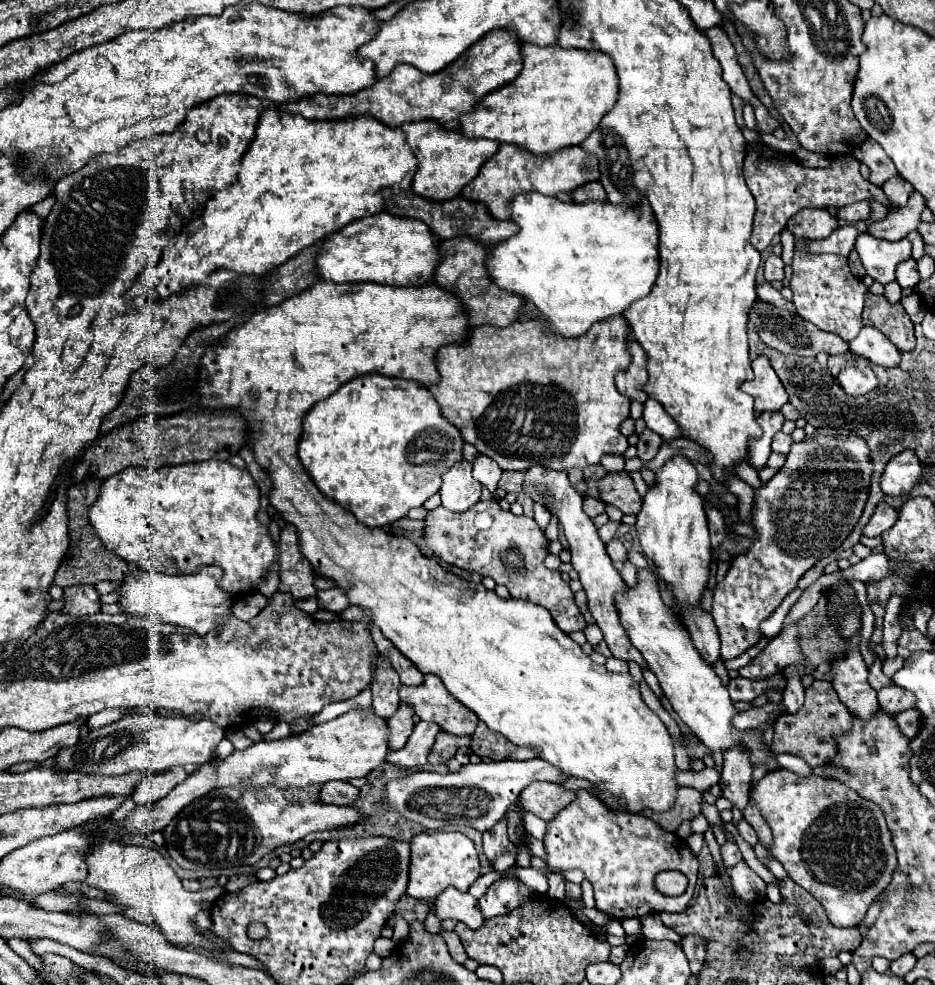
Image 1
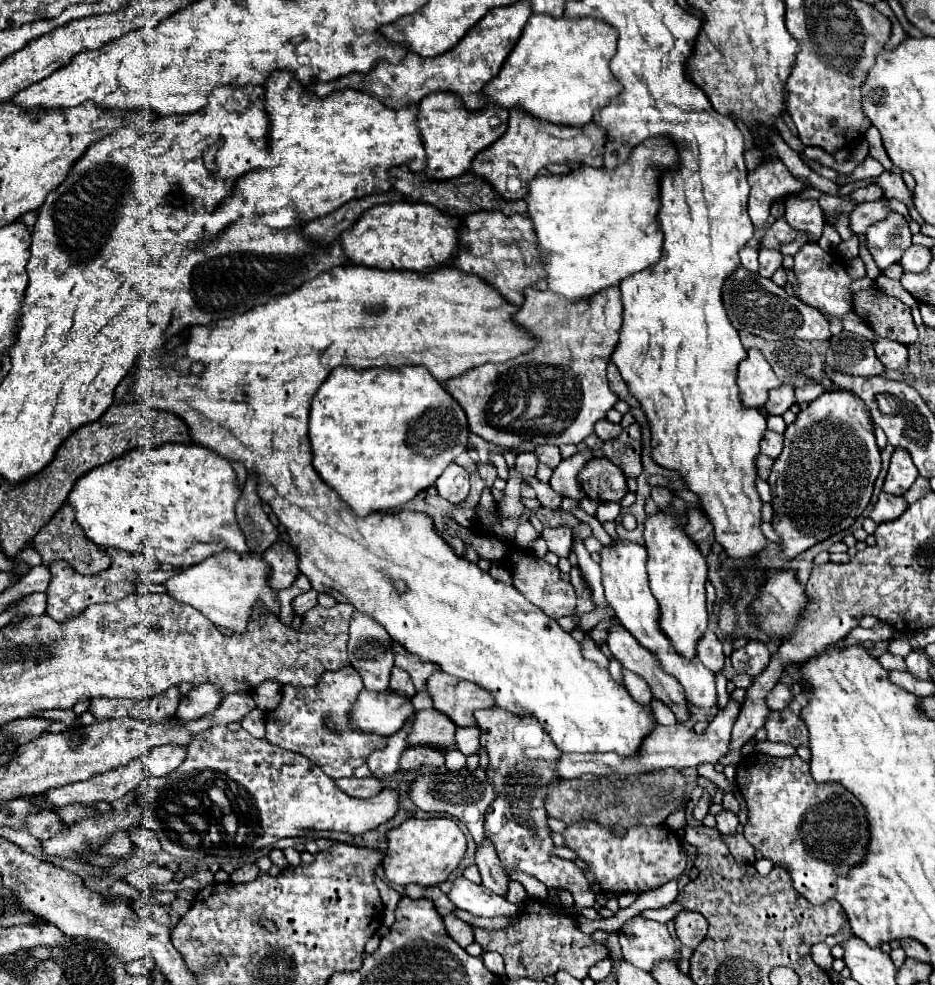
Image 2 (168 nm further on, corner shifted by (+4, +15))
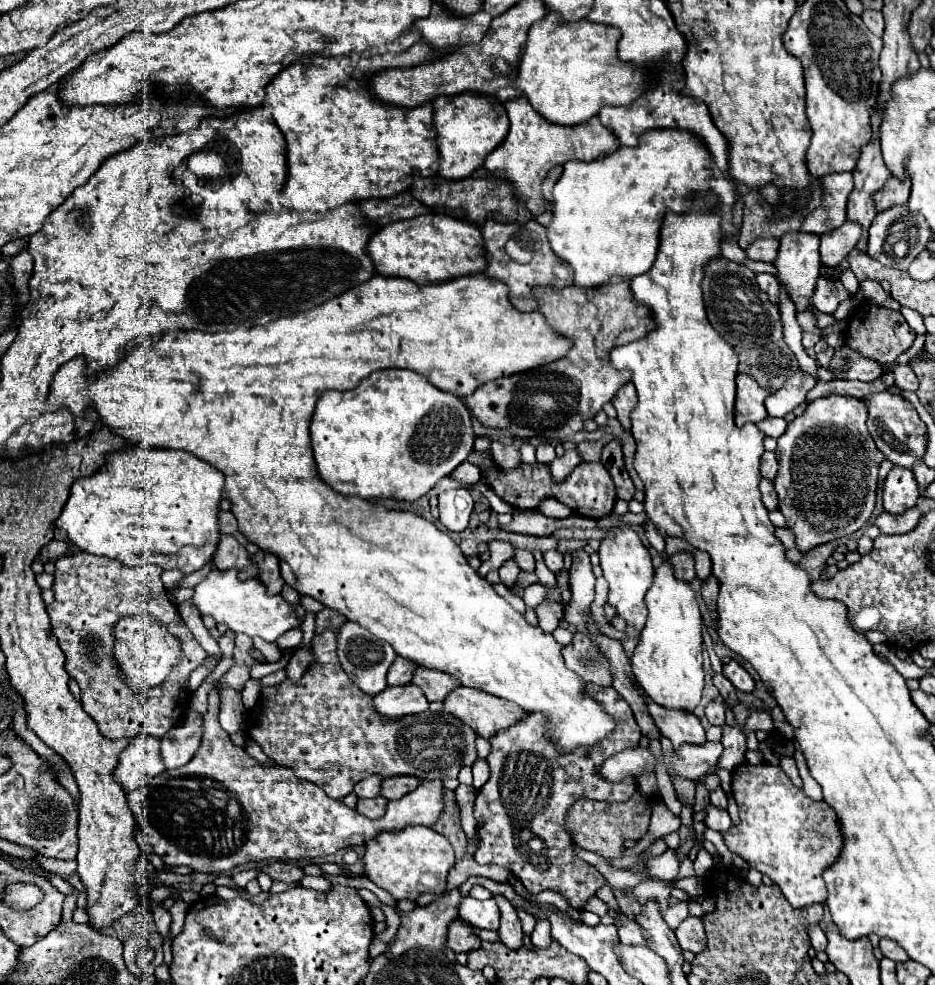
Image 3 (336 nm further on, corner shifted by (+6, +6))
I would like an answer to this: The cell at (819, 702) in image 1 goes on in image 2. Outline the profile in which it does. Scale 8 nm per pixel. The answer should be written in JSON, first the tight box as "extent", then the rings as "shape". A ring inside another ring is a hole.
{"extent":[764,693,808,747],"shape":[[[804,693],[794,697],[792,703],[788,705],[788,709],[772,711],[764,725],[768,731],[768,741],[782,741],[782,743],[788,743],[794,747],[808,743],[808,729],[800,717],[802,707],[806,707]]]}

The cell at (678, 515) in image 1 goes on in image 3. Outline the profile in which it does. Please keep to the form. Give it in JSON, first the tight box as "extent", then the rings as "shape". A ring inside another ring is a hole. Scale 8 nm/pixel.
{"extent":[630,558,704,710],"shape":[[[668,558],[654,572],[654,582],[646,592],[648,620],[640,634],[640,642],[630,658],[632,672],[642,690],[666,708],[694,710],[704,688],[702,670],[702,614],[690,582],[676,578]]]}

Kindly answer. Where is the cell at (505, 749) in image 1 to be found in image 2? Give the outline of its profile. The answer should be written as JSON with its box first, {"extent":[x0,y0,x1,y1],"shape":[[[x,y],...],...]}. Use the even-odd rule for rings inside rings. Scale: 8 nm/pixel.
{"extent":[474,707,596,915],"shape":[[[492,707],[474,713],[480,727],[480,745],[486,749],[490,765],[486,769],[488,783],[494,787],[496,799],[488,807],[484,831],[490,841],[496,841],[496,853],[504,869],[520,869],[546,887],[560,887],[574,895],[576,907],[574,913],[580,915],[580,909],[592,907],[596,893],[590,889],[590,883],[576,863],[560,859],[552,853],[552,831],[546,823],[548,813],[544,809],[544,797],[552,783],[560,781],[556,763],[562,757],[562,751],[552,745],[548,733],[534,717],[520,717],[508,713],[506,709]]]}

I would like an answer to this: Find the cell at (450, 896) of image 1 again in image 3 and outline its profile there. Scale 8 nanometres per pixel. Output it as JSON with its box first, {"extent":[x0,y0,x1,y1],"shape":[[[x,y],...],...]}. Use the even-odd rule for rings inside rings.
{"extent":[458,896,500,930],"shape":[[[464,896],[458,908],[458,916],[476,926],[476,928],[486,928],[486,930],[498,930],[498,920],[500,920],[500,910],[494,902],[494,898],[490,900],[476,900],[472,896]]]}

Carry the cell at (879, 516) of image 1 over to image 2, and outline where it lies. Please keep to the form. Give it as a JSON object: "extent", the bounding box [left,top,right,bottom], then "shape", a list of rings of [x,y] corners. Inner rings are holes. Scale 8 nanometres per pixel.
{"extent":[870,493,908,523],"shape":[[[880,493],[878,503],[874,505],[870,517],[876,523],[886,523],[886,521],[894,521],[898,519],[908,507],[908,501],[904,497],[888,497],[888,493]]]}

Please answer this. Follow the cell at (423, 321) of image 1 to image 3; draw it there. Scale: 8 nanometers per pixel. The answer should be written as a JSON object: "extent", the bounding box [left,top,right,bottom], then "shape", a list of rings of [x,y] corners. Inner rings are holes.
{"extent":[50,274,616,752],"shape":[[[476,274],[476,276],[460,276],[442,284],[426,284],[420,286],[412,280],[406,278],[386,278],[386,276],[374,276],[368,282],[362,282],[350,290],[346,290],[344,294],[340,294],[338,298],[330,298],[330,302],[324,302],[322,306],[316,306],[314,310],[306,310],[306,312],[298,312],[292,316],[284,316],[278,318],[266,326],[254,326],[254,328],[238,328],[232,332],[216,332],[216,334],[204,334],[198,330],[190,330],[190,332],[166,332],[156,344],[152,346],[142,346],[136,352],[128,354],[124,358],[124,362],[120,362],[116,368],[104,370],[98,374],[98,378],[88,376],[86,374],[86,364],[82,358],[74,358],[70,362],[66,362],[64,366],[58,368],[58,372],[54,374],[52,380],[52,392],[50,398],[56,402],[62,402],[64,406],[70,408],[70,412],[74,412],[76,416],[80,416],[86,408],[94,408],[100,414],[102,424],[106,424],[108,428],[112,428],[114,432],[118,432],[120,436],[124,436],[128,442],[142,442],[146,446],[152,448],[172,448],[178,450],[186,450],[190,454],[196,454],[198,458],[202,458],[204,462],[208,462],[210,466],[214,466],[216,470],[222,470],[226,484],[224,484],[224,494],[230,498],[232,502],[232,512],[238,518],[238,528],[240,532],[254,542],[258,548],[272,552],[280,558],[280,574],[284,578],[286,584],[294,586],[302,596],[310,596],[318,602],[322,602],[326,608],[338,610],[342,612],[348,620],[358,622],[360,626],[364,626],[366,630],[370,630],[372,634],[376,634],[378,638],[384,638],[386,642],[390,642],[394,646],[394,650],[402,656],[408,658],[412,662],[416,662],[418,666],[426,666],[426,668],[434,668],[440,672],[446,672],[450,676],[454,676],[462,686],[470,686],[470,688],[478,688],[482,692],[488,692],[492,696],[510,700],[514,704],[520,704],[522,710],[526,712],[542,712],[546,716],[546,734],[550,736],[550,740],[554,742],[554,746],[560,752],[572,752],[576,748],[592,748],[598,742],[602,742],[608,734],[612,734],[616,730],[616,722],[614,718],[610,718],[604,708],[600,706],[600,702],[596,702],[594,698],[588,696],[586,692],[586,684],[582,682],[582,678],[578,678],[578,674],[574,674],[572,670],[566,668],[564,658],[562,658],[562,644],[554,640],[552,634],[546,634],[540,630],[540,626],[532,626],[526,622],[524,614],[514,610],[502,596],[496,594],[496,590],[492,588],[492,584],[488,584],[484,578],[480,578],[476,574],[476,570],[470,568],[466,556],[460,552],[460,548],[450,540],[448,534],[440,532],[432,522],[412,514],[412,512],[394,512],[394,510],[386,510],[384,506],[366,502],[362,498],[356,496],[340,496],[336,494],[326,482],[322,482],[318,470],[316,470],[316,462],[312,458],[312,446],[310,446],[310,434],[308,434],[308,426],[310,426],[310,418],[314,412],[314,406],[320,398],[320,394],[328,388],[336,388],[336,390],[352,390],[354,386],[360,384],[362,378],[370,376],[376,370],[386,370],[386,368],[406,368],[406,370],[414,370],[422,376],[428,378],[428,382],[432,382],[436,388],[450,392],[458,398],[472,394],[476,390],[476,386],[488,382],[488,380],[496,380],[502,376],[510,376],[510,374],[518,374],[548,362],[554,362],[558,358],[562,358],[568,348],[570,348],[570,340],[558,336],[544,320],[544,316],[540,312],[530,312],[530,314],[522,314],[518,312],[510,300],[508,300],[508,288],[502,282],[496,282],[484,274]]]}

